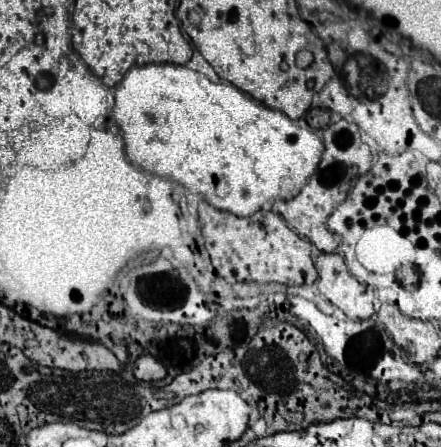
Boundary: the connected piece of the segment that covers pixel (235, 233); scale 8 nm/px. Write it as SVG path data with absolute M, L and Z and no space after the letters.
M204 200L198 206L198 214L212 264L216 272L230 284L246 280L280 282L290 286L316 282L318 272L312 262L312 244L290 230L278 214L270 210L258 210L254 216L240 218L230 212L218 210Z

